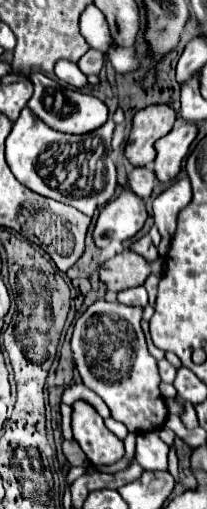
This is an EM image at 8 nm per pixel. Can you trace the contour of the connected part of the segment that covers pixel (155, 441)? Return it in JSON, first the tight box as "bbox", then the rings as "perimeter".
{"bbox":[135,434,169,470],"perimeter":[[[139,434],[135,460],[143,470],[167,470],[167,452],[169,446],[157,434]]]}

